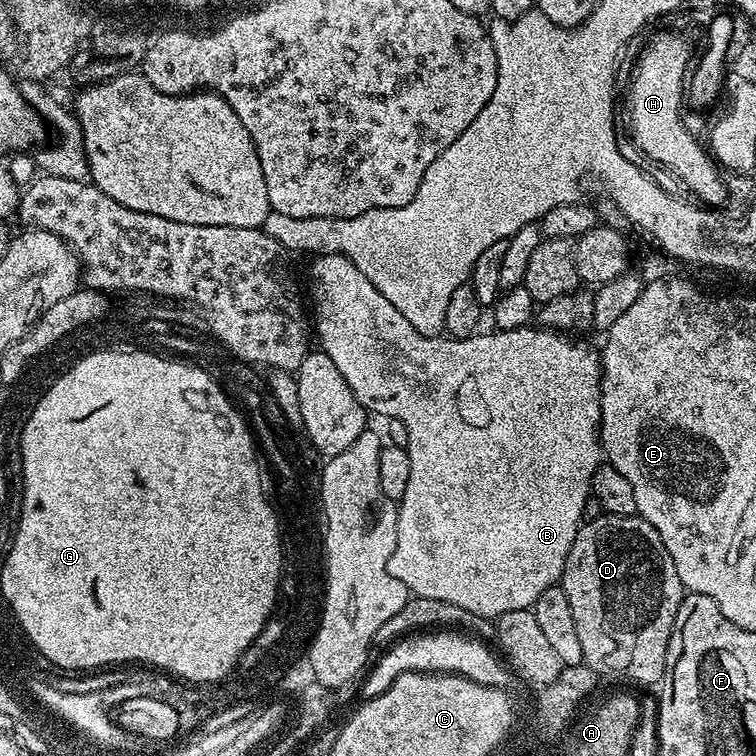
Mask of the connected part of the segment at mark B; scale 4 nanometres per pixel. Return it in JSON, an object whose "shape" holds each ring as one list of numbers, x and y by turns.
{"shape":[[330,254,317,255,308,268,308,284,312,287,312,304,316,307,314,316,314,336,320,339,319,351,324,352,338,366,338,374,346,378,346,386,354,390,354,398,369,413,381,412,384,418,395,418,406,426,408,435,407,450,410,454,410,482,406,485,406,494,398,501,396,521,398,538,394,554,390,554,388,573,398,582,407,586,412,596,438,598,438,602,454,602,454,606,478,614,495,618,510,610,531,609,538,602,542,590,557,587,565,566,566,554,574,542,576,532,585,519,587,500,592,491,592,475,602,464,602,445,600,442,600,354,591,348,584,338,573,338,561,331,552,331,541,326,529,326,518,330,481,331,470,338,454,340,447,335,424,336,350,262,345,256]]}

